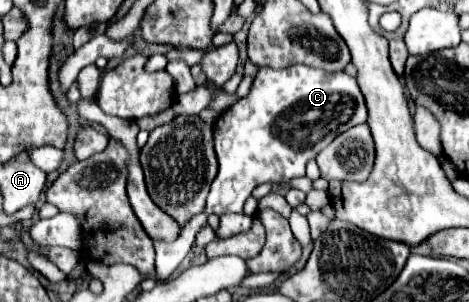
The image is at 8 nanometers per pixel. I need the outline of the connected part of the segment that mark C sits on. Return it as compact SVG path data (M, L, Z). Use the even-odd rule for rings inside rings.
M304 64L274 70L264 66L258 70L252 90L240 98L214 122L214 148L218 154L218 174L212 182L204 212L190 218L172 242L154 240L158 280L166 280L190 252L196 234L208 224L210 214L242 212L246 198L258 184L282 184L290 178L306 174L308 160L328 146L338 132L368 120L368 108L356 76L348 72L326 72Z

